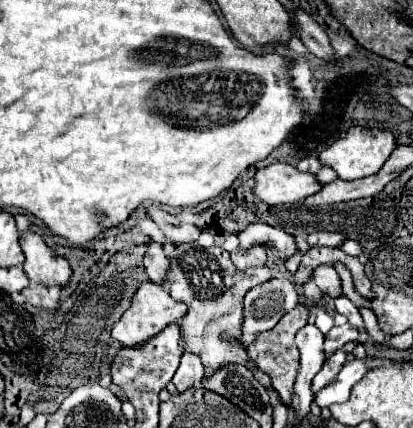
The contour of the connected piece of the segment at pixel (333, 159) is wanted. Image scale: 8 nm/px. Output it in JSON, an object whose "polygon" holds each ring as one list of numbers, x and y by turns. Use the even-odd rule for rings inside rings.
{"polygon":[[351,127,345,139,335,141,331,147,327,147,319,159,321,165,329,165,341,179,345,181,353,181,353,179,363,179,369,175,375,175,383,163,389,159,389,155,393,153,393,149,397,147,397,139,391,131,383,131,383,129,369,129,369,127]]}

